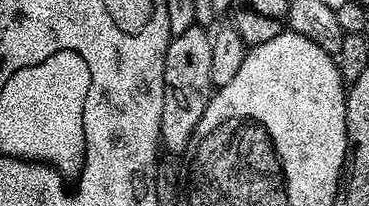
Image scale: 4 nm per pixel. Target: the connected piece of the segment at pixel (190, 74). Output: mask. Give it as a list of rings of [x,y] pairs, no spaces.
[[[197,25],[186,29],[186,33],[178,33],[168,41],[166,61],[164,62],[164,100],[162,101],[162,125],[160,141],[165,152],[173,151],[176,157],[183,156],[190,145],[190,137],[194,137],[194,129],[198,129],[198,121],[202,121],[202,113],[206,113],[206,105],[211,101],[214,88],[210,81],[210,64],[212,48],[211,34]]]

